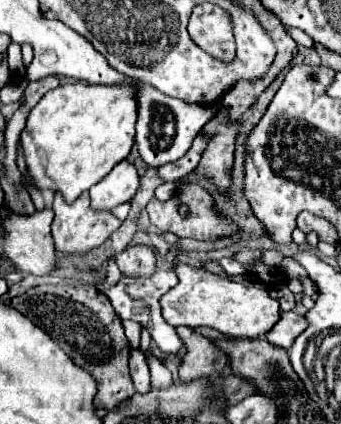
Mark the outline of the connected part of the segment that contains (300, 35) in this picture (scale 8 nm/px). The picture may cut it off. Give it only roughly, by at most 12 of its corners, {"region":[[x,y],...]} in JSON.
{"region":[[286,27],[292,39],[302,47],[314,49],[312,41],[304,31],[296,27]]}

